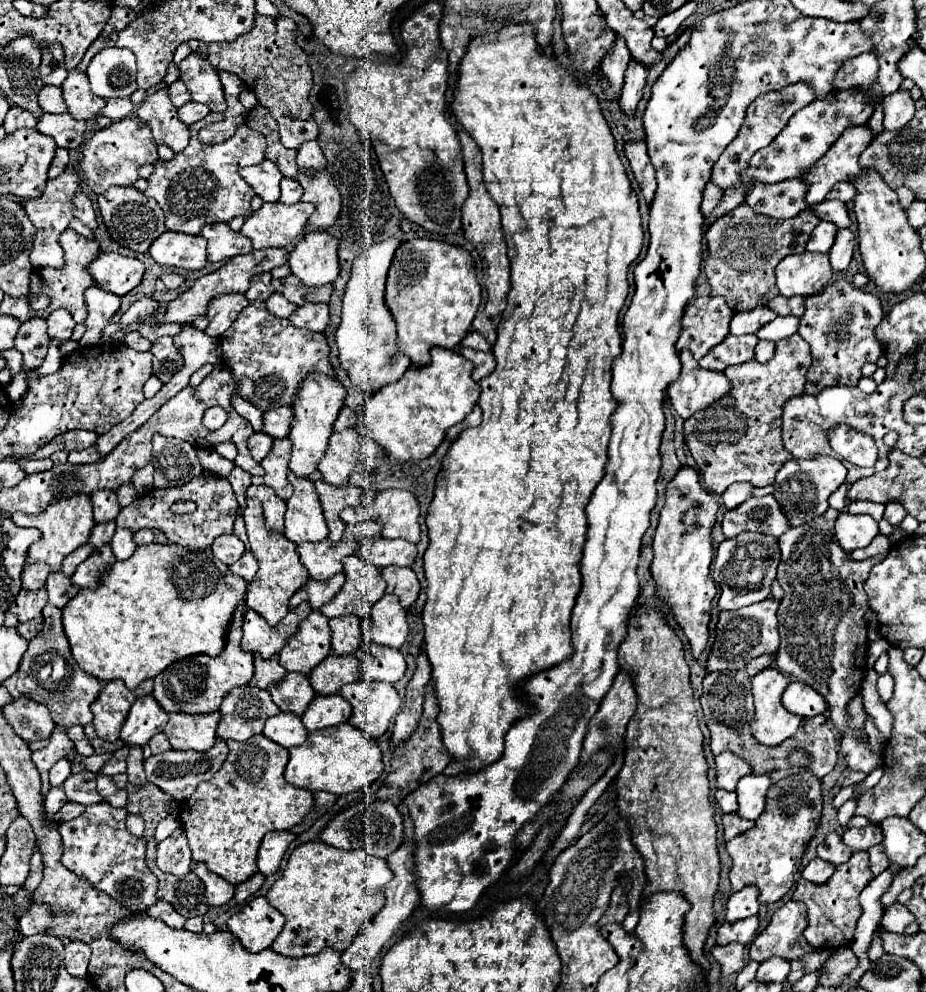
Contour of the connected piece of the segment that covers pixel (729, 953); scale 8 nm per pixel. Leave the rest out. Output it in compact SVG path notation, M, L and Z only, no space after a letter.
M732 942L726 946L714 946L712 956L722 966L724 976L730 976L744 968L744 946L738 942Z

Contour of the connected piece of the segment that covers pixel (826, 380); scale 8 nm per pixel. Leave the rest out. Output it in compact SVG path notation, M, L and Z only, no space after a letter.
M840 278L832 284L828 284L820 294L806 298L806 312L800 320L798 334L810 344L812 350L812 366L806 374L806 394L818 394L828 386L856 386L862 378L862 366L866 362L876 362L882 356L882 346L874 336L876 326L882 322L884 310L882 302L876 294L864 292L856 286L852 286L850 280Z

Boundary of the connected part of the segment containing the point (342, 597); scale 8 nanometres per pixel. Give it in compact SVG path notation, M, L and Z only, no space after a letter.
M358 554L344 558L342 564L346 574L344 588L336 594L336 598L332 598L332 602L324 604L320 612L326 618L346 616L346 614L366 618L372 606L386 592L386 582L382 578L382 572L364 558L360 558Z

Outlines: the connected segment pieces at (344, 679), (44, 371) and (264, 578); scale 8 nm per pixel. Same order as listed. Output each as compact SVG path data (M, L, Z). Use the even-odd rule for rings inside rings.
M328 654L316 668L312 668L308 678L316 694L336 694L344 684L360 680L360 668L354 654Z
M52 340L52 342L50 342L50 348L48 348L48 356L44 358L42 366L36 370L36 376L42 378L42 376L48 376L48 374L54 374L54 372L62 366L62 362L64 362L64 356L62 356L62 352L58 350L58 342Z
M248 498L242 516L246 520L252 554L258 560L258 572L250 584L246 604L248 604L248 608L256 610L270 626L276 626L288 614L288 600L292 598L294 592L298 592L304 586L304 582L308 580L308 572L304 570L304 566L298 560L296 546L284 534L276 534L266 528L260 500Z

